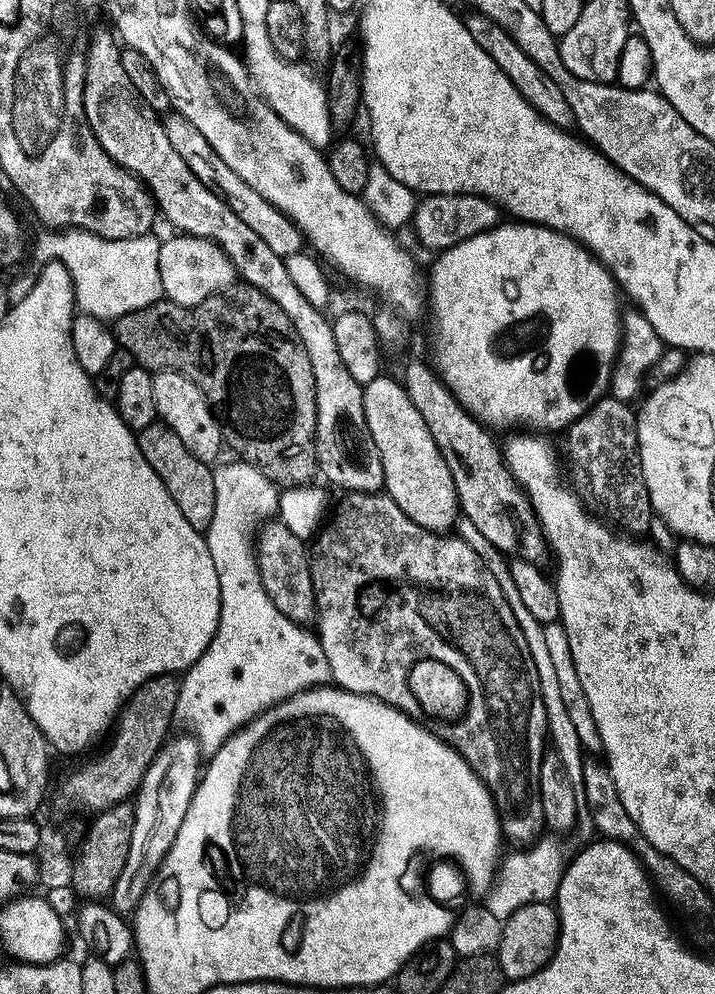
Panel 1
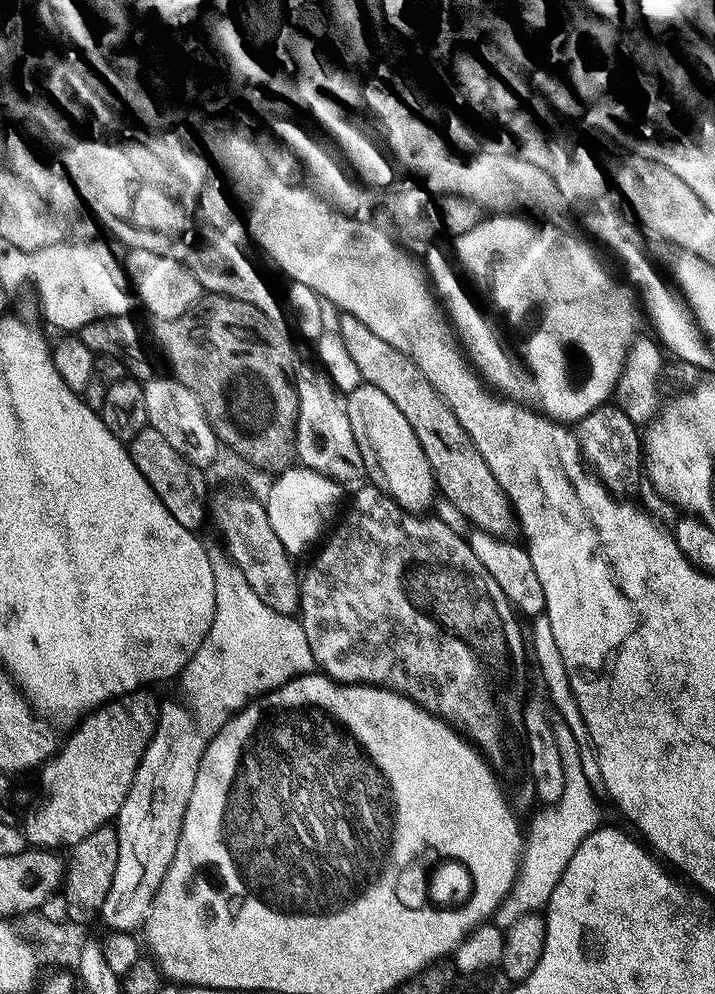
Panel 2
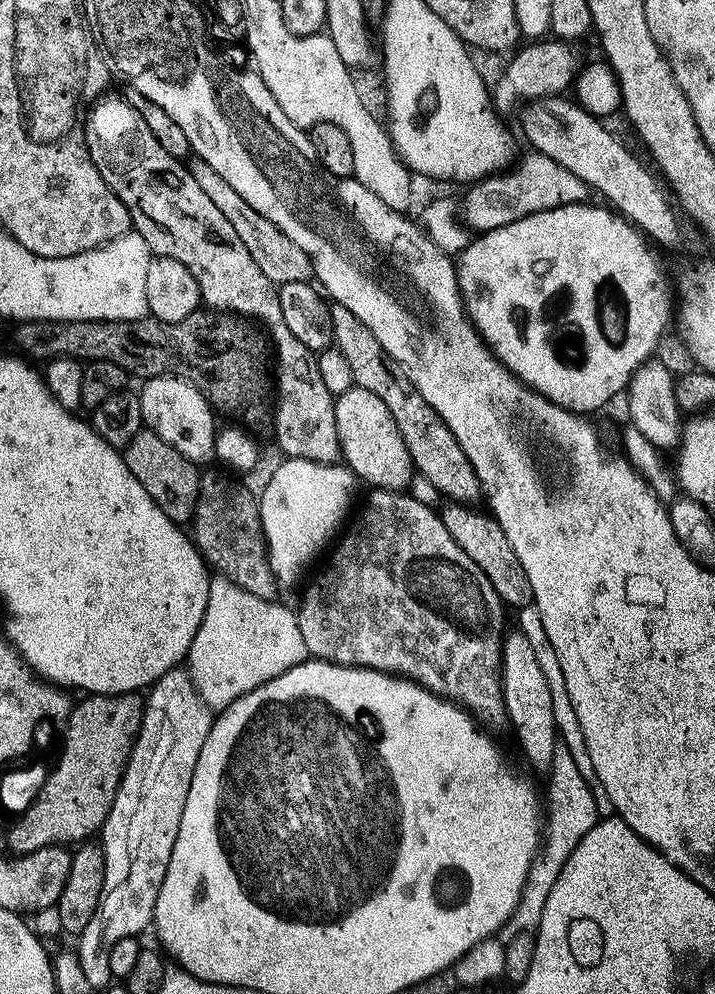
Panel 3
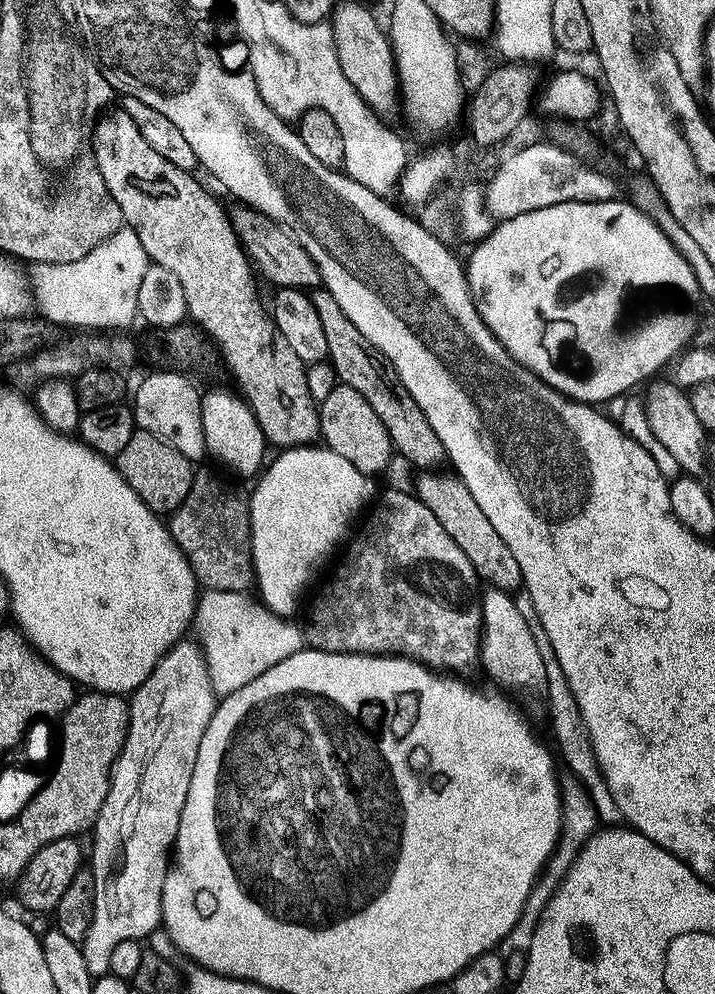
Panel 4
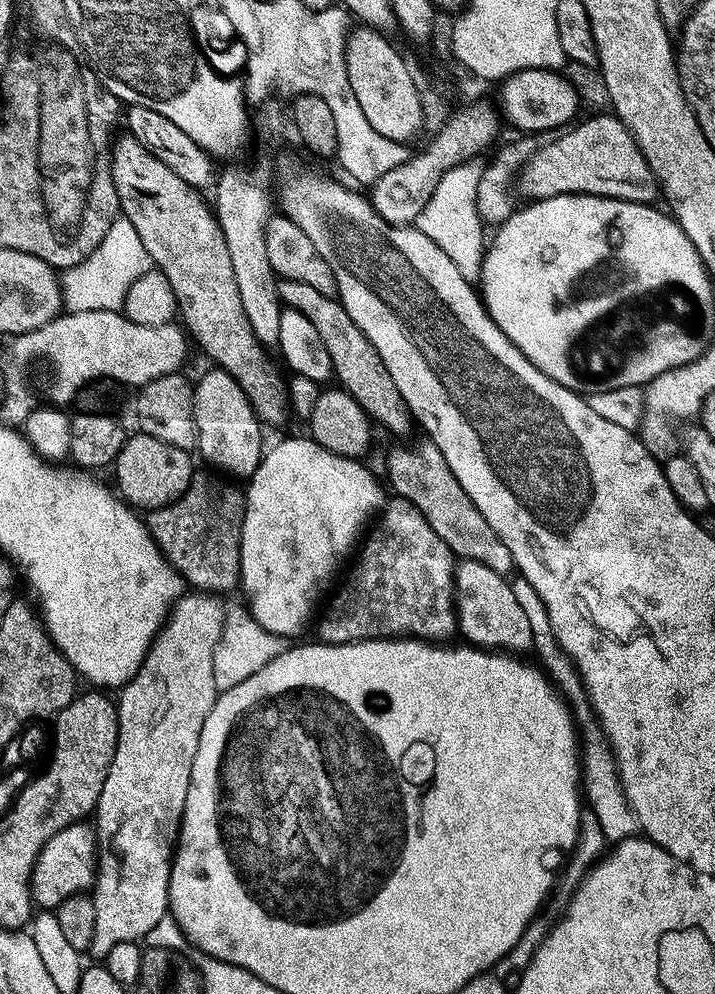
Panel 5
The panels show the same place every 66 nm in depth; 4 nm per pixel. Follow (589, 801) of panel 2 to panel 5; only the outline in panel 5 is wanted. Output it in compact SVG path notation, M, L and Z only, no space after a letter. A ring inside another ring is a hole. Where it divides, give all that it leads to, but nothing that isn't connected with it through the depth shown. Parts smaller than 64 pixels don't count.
M589 810L583 811L580 816L576 847L573 848L572 853L561 867L560 875L557 877L557 884L552 889L551 895L546 899L544 907L541 908L540 912L538 912L535 918L528 924L526 930L522 934L522 938L518 938L518 942L514 942L514 946L511 950L496 963L494 969L495 975L503 978L508 974L524 971L533 957L533 954L537 952L537 948L541 946L549 932L551 932L558 918L562 916L580 881L588 874L589 869L595 864L596 860L603 855L606 843L607 840L603 836L602 828L600 828L600 824L598 824L595 814Z

